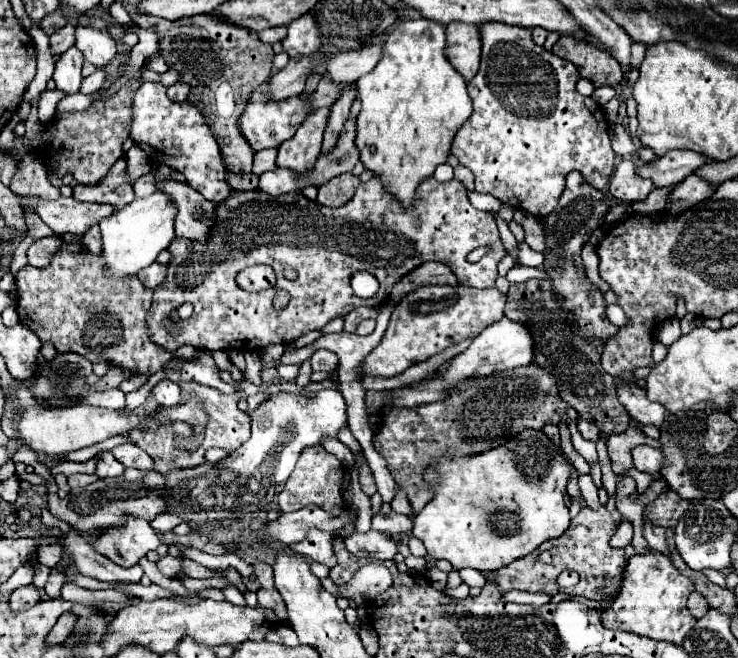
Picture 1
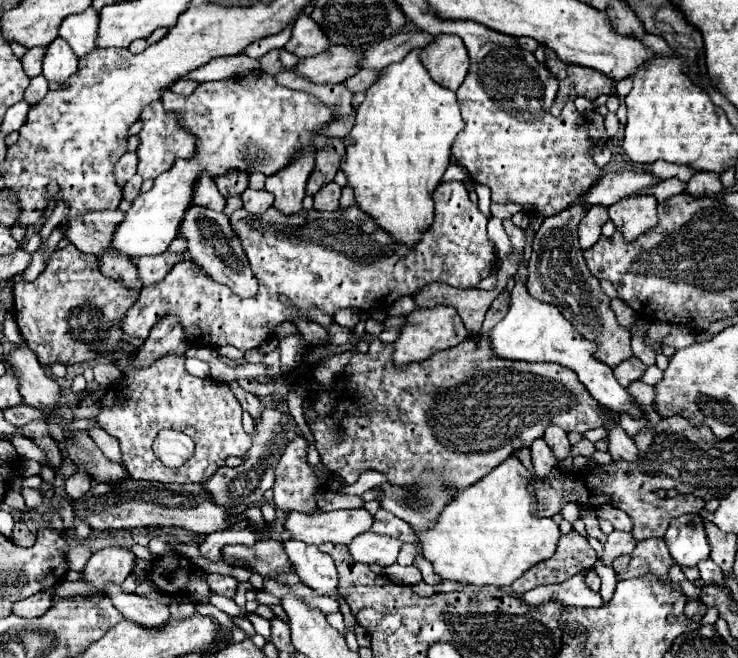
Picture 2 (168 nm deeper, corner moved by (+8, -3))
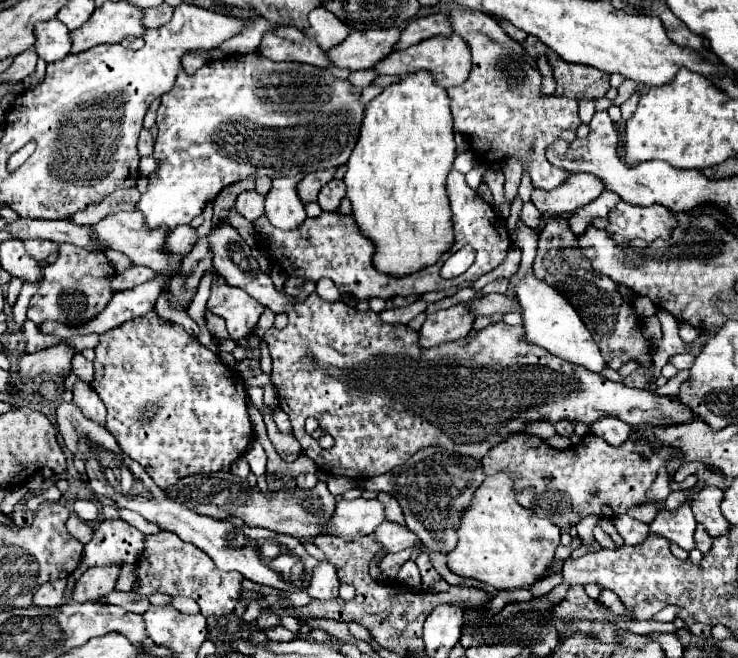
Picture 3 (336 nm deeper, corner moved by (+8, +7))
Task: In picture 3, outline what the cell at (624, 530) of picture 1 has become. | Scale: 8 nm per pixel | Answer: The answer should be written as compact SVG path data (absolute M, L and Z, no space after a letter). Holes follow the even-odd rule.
M623 514L623 518L615 518L613 524L619 530L619 534L627 546L637 546L639 542L643 542L649 536L649 526L627 514Z

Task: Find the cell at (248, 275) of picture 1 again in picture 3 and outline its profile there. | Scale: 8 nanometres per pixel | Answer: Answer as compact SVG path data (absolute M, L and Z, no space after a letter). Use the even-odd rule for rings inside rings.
M231 224L219 226L219 230L211 232L211 250L213 268L227 284L245 290L275 314L287 314L289 326L283 330L273 326L263 336L273 360L271 382L277 386L281 410L291 420L293 436L301 442L303 452L319 466L319 470L327 474L367 480L407 462L417 450L427 446L441 446L455 454L483 458L491 446L503 442L509 434L521 432L525 424L541 420L551 424L569 420L573 424L583 422L591 426L603 416L613 416L639 428L643 424L683 424L697 418L693 410L675 396L659 396L649 390L609 382L599 374L591 374L583 366L555 358L535 344L527 344L521 326L497 322L483 328L487 334L479 334L479 338L467 346L463 342L445 342L435 348L421 348L417 346L415 330L405 324L387 324L373 310L359 312L341 300L327 302L317 292L311 292L303 302L297 302L293 296L275 290L273 280L261 272L257 260L251 256L251 248ZM495 330L499 330L499 334L495 334ZM497 386L499 396L487 396L495 392ZM309 416L317 418L319 426L333 436L333 448L321 448L317 440L305 432L305 420Z

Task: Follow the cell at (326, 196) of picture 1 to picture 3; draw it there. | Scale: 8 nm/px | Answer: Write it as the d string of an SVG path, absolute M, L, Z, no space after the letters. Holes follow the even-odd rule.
M333 178L327 186L323 186L323 190L319 192L317 202L325 212L337 212L343 196L345 196L345 182Z

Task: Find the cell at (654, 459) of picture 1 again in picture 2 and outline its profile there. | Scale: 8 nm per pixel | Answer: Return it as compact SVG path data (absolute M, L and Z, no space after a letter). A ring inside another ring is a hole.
M619 426L611 428L609 432L609 454L613 456L613 460L625 460L625 462L635 462L639 458L635 442Z

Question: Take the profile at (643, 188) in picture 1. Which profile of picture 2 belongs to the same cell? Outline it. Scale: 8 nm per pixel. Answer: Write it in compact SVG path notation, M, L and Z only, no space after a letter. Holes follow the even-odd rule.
M627 196L609 206L609 218L623 232L627 240L635 240L643 232L657 224L657 200L655 196Z

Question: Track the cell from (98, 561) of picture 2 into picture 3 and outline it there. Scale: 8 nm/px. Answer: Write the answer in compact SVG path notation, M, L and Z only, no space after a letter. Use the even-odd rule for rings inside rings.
M105 566L105 568L89 568L73 588L73 602L99 602L105 594L109 594L115 588L115 582L119 578L117 566Z

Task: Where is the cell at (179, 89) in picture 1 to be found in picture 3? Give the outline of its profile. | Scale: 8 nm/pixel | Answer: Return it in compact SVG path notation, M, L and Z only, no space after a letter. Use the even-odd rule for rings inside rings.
M195 52L195 54L185 54L183 58L181 58L181 64L183 64L183 70L187 72L187 74L193 74L195 70L199 70L205 62L207 62L207 58L209 58L209 54L207 52Z

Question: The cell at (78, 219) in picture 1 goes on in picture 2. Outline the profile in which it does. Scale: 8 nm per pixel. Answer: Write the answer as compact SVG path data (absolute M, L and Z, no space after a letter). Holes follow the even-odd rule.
M119 208L95 210L77 214L59 228L63 230L65 238L69 238L71 244L77 246L81 252L97 256L99 248L111 248L111 232L115 230L115 224L123 220L123 216L125 214Z

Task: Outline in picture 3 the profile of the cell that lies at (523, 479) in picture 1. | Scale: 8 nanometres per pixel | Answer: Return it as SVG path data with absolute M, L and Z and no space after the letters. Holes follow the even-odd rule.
M499 472L489 476L475 492L475 502L461 514L459 544L447 554L447 566L465 578L475 578L497 590L517 590L535 584L549 574L559 546L559 528L515 502L511 476Z

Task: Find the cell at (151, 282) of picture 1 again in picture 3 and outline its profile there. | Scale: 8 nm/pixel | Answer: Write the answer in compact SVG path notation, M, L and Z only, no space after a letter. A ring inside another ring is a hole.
M177 226L171 232L169 240L167 240L167 252L185 256L185 254L189 254L193 250L195 242L197 242L197 230L195 228L191 228L191 226Z

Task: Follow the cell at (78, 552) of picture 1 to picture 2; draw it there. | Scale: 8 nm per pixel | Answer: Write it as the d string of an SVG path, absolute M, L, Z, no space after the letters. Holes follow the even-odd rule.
M107 584L103 594L113 602L113 606L129 620L143 624L143 626L159 626L163 620L169 620L169 606L157 600L149 600L137 594L123 592L121 584Z

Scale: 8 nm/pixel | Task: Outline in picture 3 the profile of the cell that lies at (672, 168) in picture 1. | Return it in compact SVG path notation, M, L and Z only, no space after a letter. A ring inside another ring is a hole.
M571 174L555 190L535 188L531 202L541 212L541 216L557 218L573 214L581 206L593 202L601 192L603 184L599 182L599 178L591 178L591 174Z

